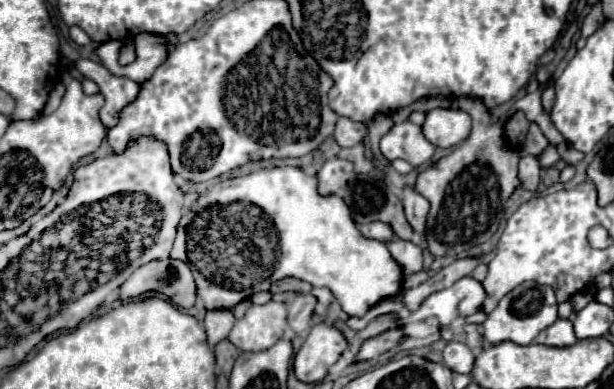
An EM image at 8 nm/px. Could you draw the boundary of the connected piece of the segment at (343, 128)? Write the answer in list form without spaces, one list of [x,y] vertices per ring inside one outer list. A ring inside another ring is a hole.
[[[340,117],[336,123],[336,131],[334,131],[334,139],[338,141],[340,147],[352,147],[362,143],[362,139],[366,137],[366,125],[364,123],[356,123],[348,117]]]

